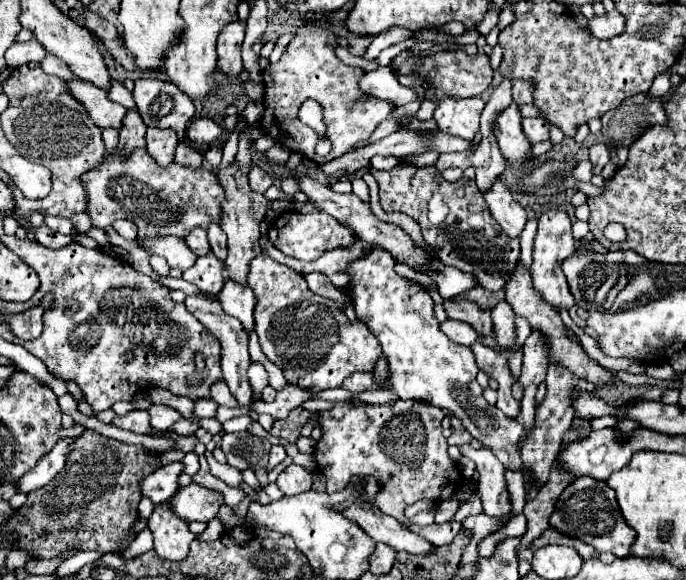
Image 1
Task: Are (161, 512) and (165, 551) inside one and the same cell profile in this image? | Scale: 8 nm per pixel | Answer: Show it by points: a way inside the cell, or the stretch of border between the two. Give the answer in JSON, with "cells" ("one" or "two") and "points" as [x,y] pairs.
{"cells":"one","points":[[166,517],[162,537]]}

